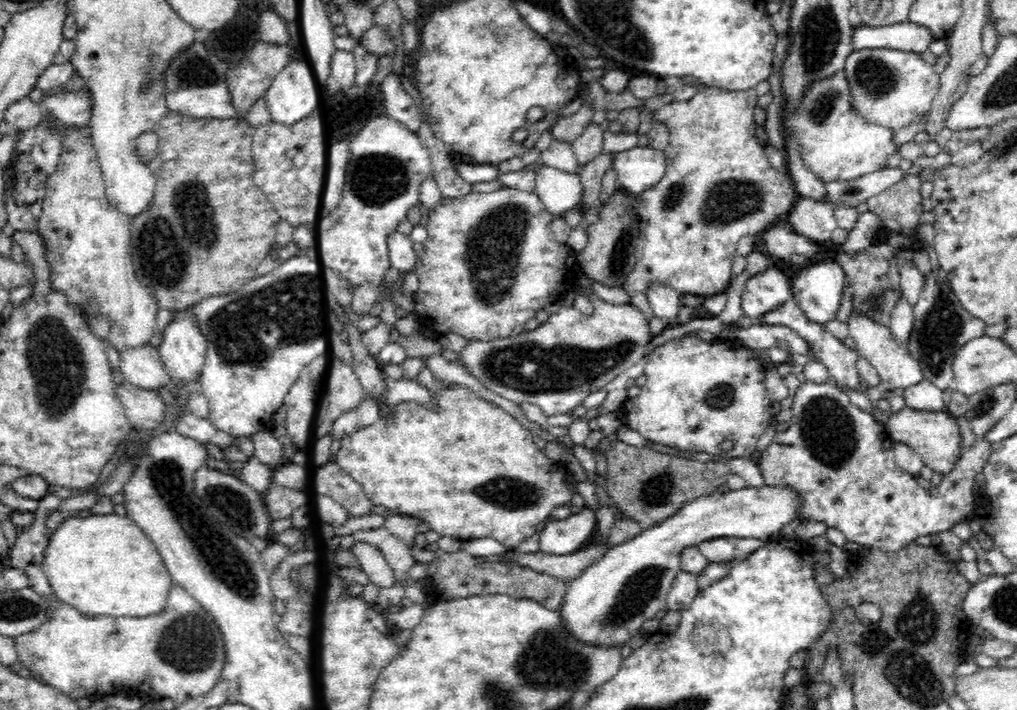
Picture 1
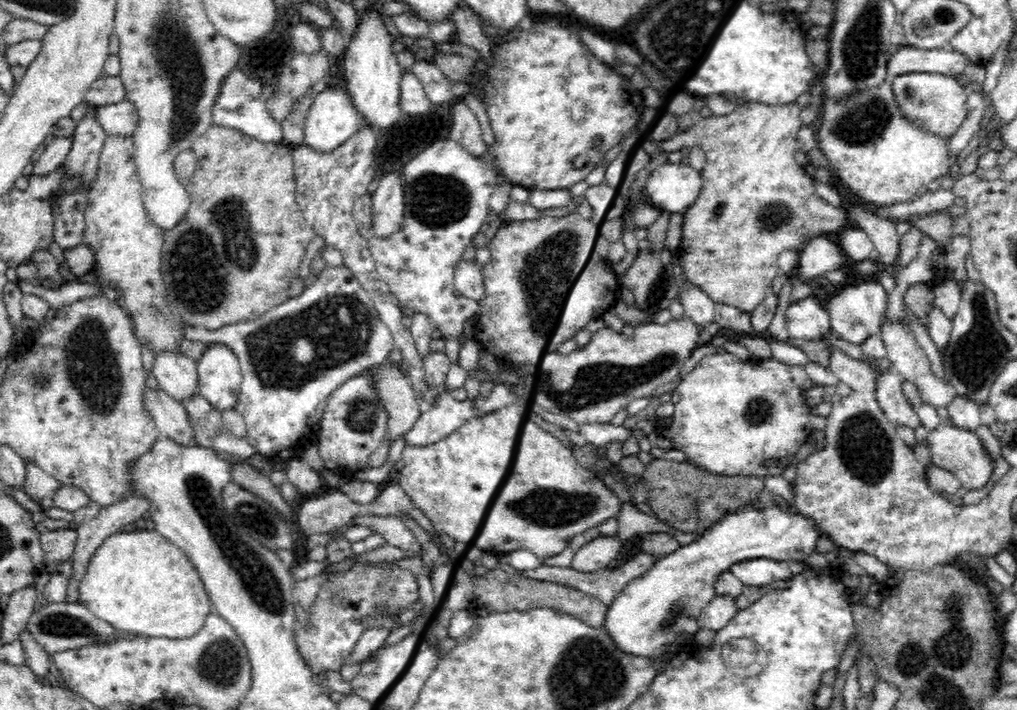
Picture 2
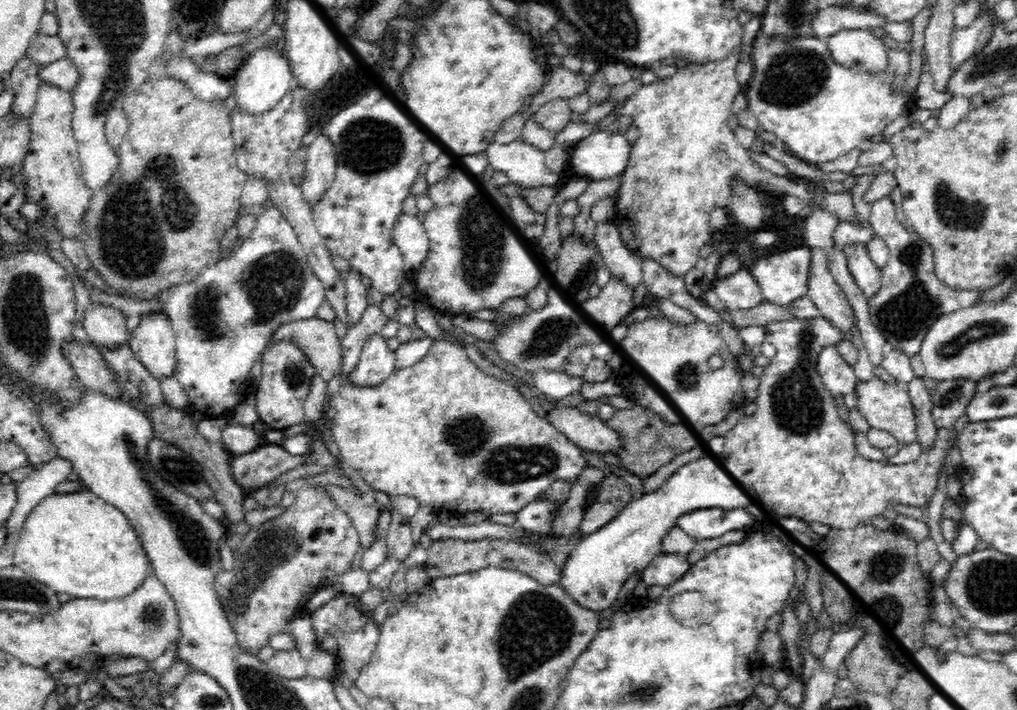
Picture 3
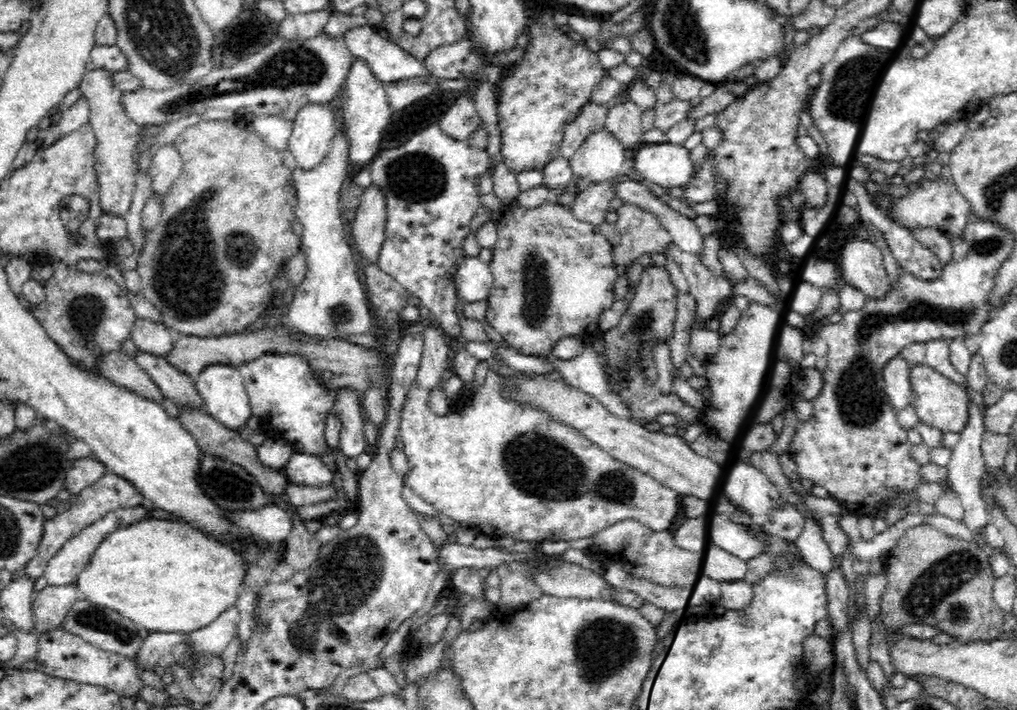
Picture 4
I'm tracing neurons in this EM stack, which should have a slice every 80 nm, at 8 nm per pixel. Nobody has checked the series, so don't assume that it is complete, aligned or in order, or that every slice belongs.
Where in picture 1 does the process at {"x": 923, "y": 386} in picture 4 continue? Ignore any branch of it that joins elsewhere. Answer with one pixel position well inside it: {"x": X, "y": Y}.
{"x": 934, "y": 435}

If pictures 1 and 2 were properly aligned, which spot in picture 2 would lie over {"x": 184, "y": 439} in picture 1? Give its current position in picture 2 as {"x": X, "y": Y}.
{"x": 219, "y": 456}

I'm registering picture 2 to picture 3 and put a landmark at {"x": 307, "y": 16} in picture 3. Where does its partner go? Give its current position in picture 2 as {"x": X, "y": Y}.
{"x": 370, "y": 70}

